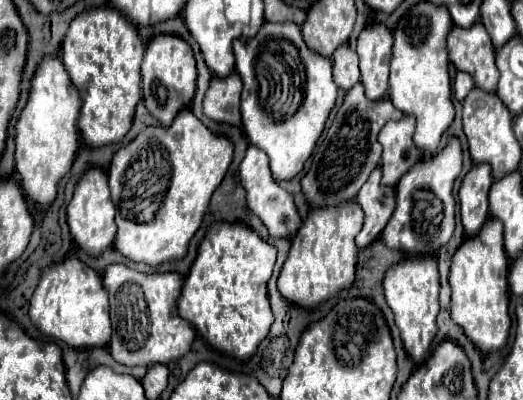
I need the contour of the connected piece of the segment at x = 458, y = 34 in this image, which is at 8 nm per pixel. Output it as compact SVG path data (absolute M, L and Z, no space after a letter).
M480 21L470 29L452 27L448 55L456 69L468 73L482 91L496 91L498 69L494 65L494 45Z

